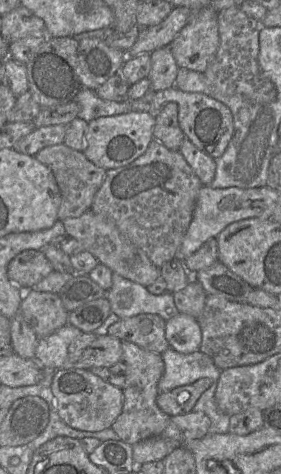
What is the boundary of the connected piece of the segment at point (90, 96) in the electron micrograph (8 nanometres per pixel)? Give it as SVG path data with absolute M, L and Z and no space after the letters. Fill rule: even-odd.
M81 88L74 100L80 107L78 117L90 122L99 117L113 116L132 112L130 100L114 102L101 99L95 90Z

